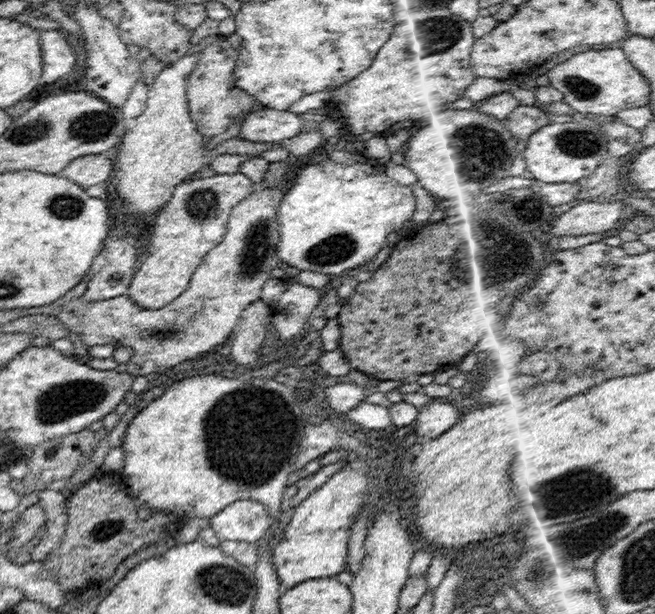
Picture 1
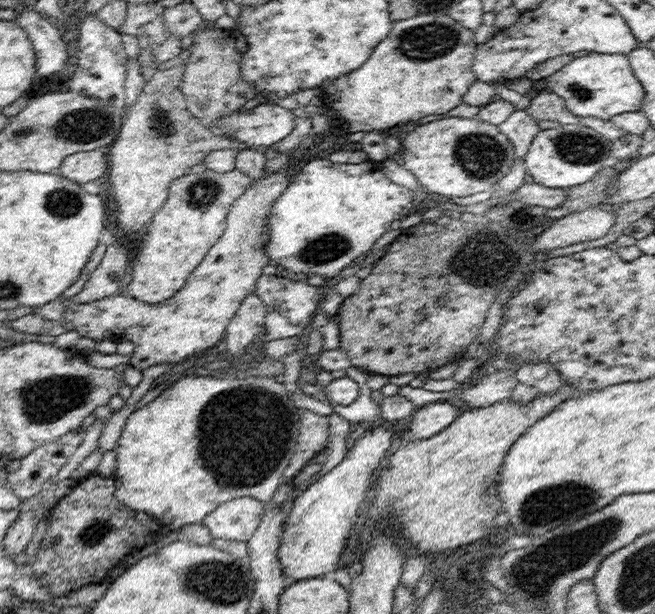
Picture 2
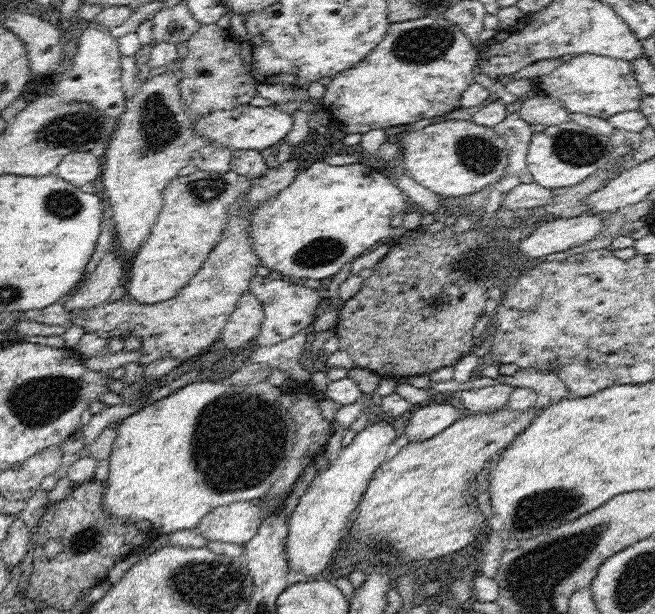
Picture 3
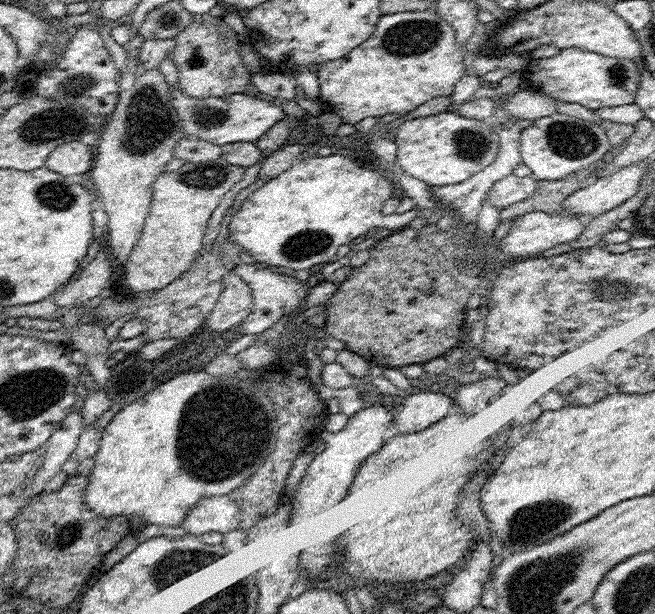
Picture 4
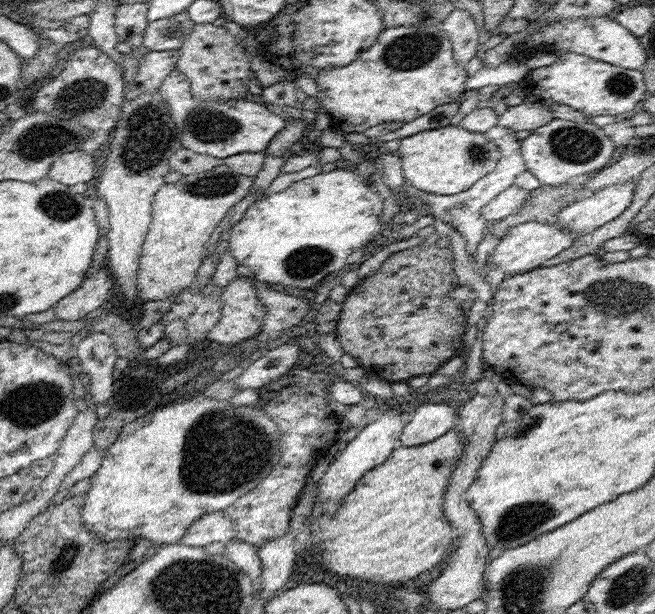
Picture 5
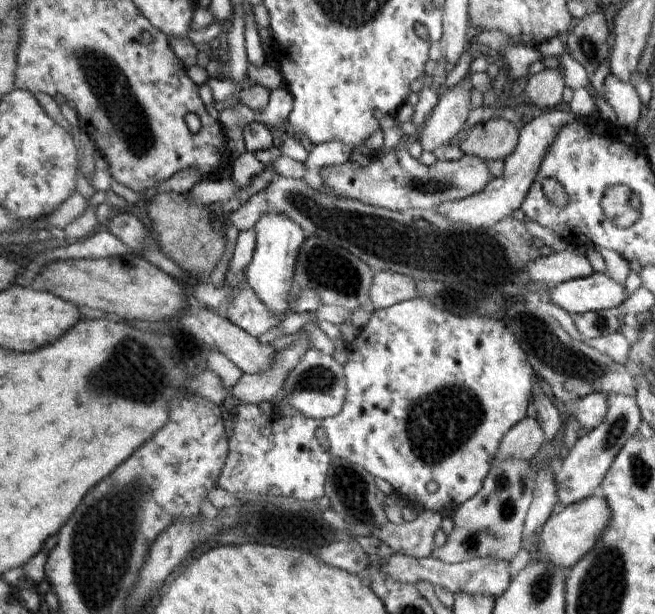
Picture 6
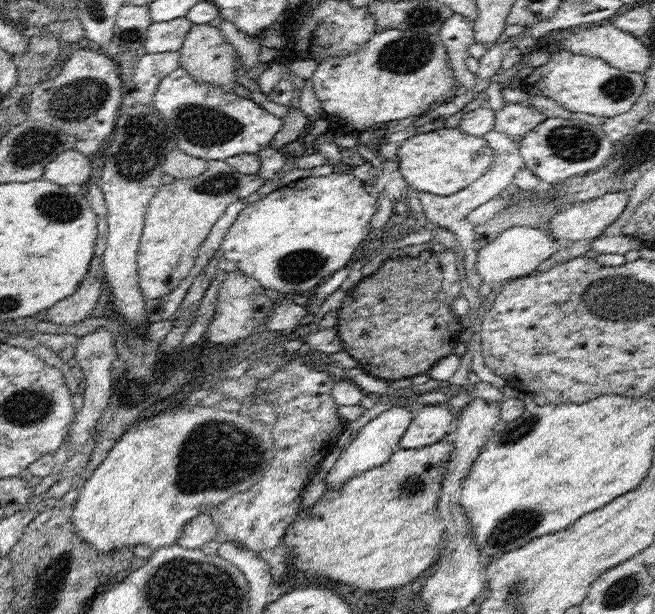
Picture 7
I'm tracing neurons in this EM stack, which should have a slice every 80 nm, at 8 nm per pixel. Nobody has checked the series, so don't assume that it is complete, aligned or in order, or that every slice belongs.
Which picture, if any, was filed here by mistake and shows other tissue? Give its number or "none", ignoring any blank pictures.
6

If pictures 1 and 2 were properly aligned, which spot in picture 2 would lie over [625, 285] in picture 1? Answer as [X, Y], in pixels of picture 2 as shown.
[626, 289]

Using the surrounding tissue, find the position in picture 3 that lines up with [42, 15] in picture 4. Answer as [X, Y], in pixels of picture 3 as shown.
[48, 25]

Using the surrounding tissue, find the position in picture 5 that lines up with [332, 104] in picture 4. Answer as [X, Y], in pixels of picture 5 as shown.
[338, 114]

